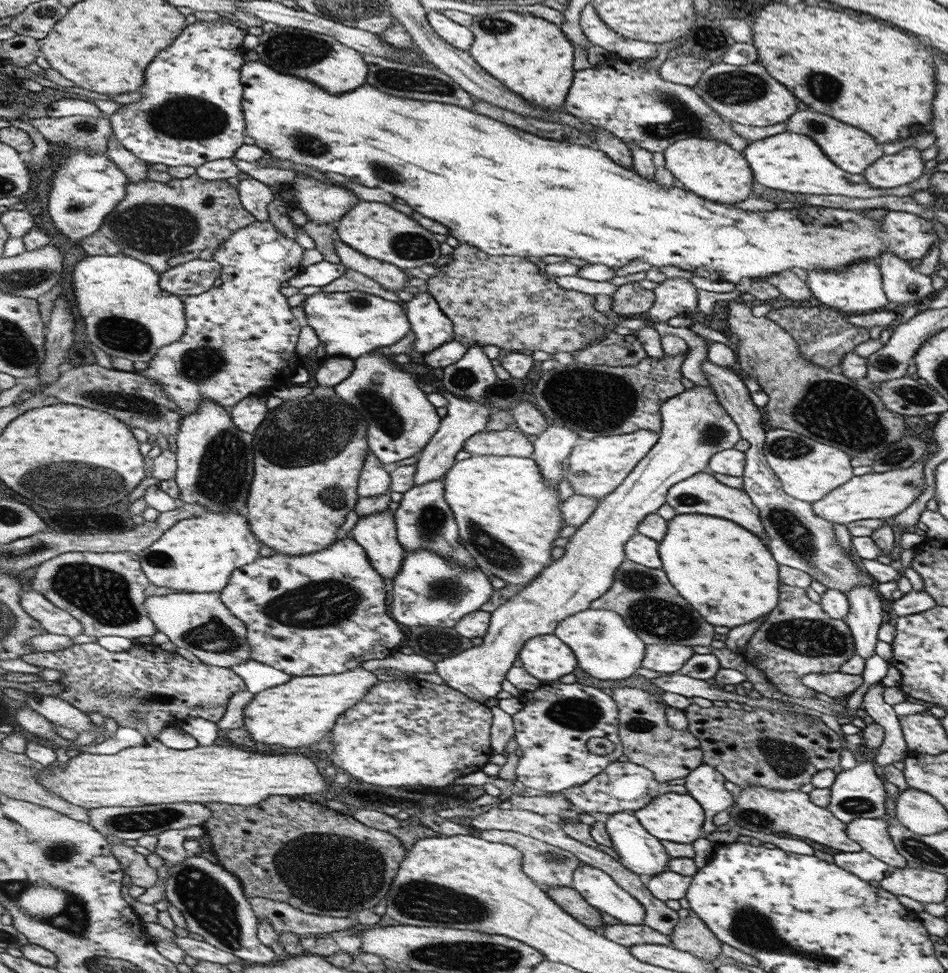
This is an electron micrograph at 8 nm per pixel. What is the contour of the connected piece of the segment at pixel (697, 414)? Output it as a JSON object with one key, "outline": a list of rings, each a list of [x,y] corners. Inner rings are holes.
{"outline":[[[694,386],[690,390],[674,396],[663,404],[662,415],[663,424],[655,447],[637,464],[635,470],[623,480],[615,491],[599,502],[596,511],[584,524],[579,526],[578,531],[566,543],[564,547],[566,552],[563,557],[553,560],[532,583],[527,584],[523,590],[518,591],[516,595],[491,613],[490,626],[487,634],[483,636],[484,642],[480,646],[474,646],[452,656],[452,658],[435,662],[435,672],[445,680],[446,685],[463,692],[480,704],[484,704],[488,698],[495,698],[496,694],[502,690],[501,684],[507,678],[507,672],[518,660],[519,652],[523,651],[524,644],[528,642],[528,639],[552,634],[562,620],[591,608],[591,604],[596,599],[610,590],[612,583],[615,582],[615,572],[619,570],[619,566],[624,560],[627,560],[626,544],[628,539],[638,532],[638,525],[644,519],[667,504],[667,492],[670,488],[681,480],[686,480],[699,472],[708,471],[711,456],[735,447],[742,439],[738,425],[719,403],[717,394],[712,387]]]}

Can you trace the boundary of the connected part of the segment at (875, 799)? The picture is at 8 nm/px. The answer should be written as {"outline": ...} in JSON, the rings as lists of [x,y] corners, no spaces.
{"outline":[[[859,759],[854,768],[838,773],[830,790],[831,799],[827,809],[846,824],[854,819],[880,818],[890,809],[883,781],[876,775],[868,759]]]}

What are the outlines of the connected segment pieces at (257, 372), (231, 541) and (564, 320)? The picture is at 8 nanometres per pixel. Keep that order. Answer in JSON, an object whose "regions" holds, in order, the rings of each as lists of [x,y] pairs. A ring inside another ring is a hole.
{"regions":[[[[256,220],[236,231],[227,242],[217,247],[212,256],[222,265],[222,284],[202,294],[183,298],[187,317],[187,330],[183,338],[159,348],[155,358],[148,363],[148,369],[135,372],[164,388],[184,418],[196,414],[200,404],[206,400],[216,401],[216,404],[230,410],[248,396],[267,397],[272,391],[280,389],[280,385],[286,386],[290,374],[302,367],[300,356],[296,354],[300,324],[296,322],[295,314],[290,312],[286,298],[280,294],[280,288],[282,283],[305,268],[301,261],[304,251],[297,241],[284,236],[272,221]]],[[[234,512],[204,513],[173,524],[152,546],[139,552],[143,571],[150,582],[178,592],[221,592],[237,568],[258,559],[262,543],[246,527],[246,518]]],[[[459,243],[453,248],[453,260],[439,268],[436,277],[426,281],[425,289],[437,300],[443,313],[452,321],[454,340],[468,347],[498,346],[510,351],[542,350],[548,354],[577,351],[591,346],[609,332],[609,319],[594,307],[594,295],[561,288],[554,278],[543,276],[536,264],[527,257],[496,256],[476,248],[476,245]],[[581,318],[590,318],[596,326],[590,330],[580,324]]]]}

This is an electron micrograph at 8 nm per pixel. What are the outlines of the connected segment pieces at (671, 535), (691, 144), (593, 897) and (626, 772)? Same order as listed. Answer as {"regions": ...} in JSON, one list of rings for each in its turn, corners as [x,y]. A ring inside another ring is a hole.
{"regions":[[[[677,514],[667,527],[667,534],[659,541],[659,553],[663,568],[672,584],[684,592],[684,598],[702,614],[706,620],[716,626],[736,628],[746,622],[752,622],[768,612],[772,612],[778,602],[778,564],[772,558],[769,546],[750,529],[738,526],[734,521],[704,514]]],[[[686,138],[671,144],[664,152],[665,166],[672,175],[680,180],[688,190],[716,200],[718,204],[736,204],[752,194],[752,170],[746,157],[730,144],[715,138]]],[[[590,865],[580,866],[573,874],[571,888],[578,891],[590,906],[596,908],[600,913],[606,913],[619,920],[622,925],[642,925],[644,922],[644,916],[646,916],[644,905],[640,904],[636,897],[624,890],[610,874],[603,872],[602,869]]],[[[616,761],[586,784],[562,791],[562,794],[573,804],[576,810],[588,814],[594,814],[594,812],[612,814],[624,810],[640,810],[662,793],[662,785],[654,778],[652,771],[630,761]]]]}

